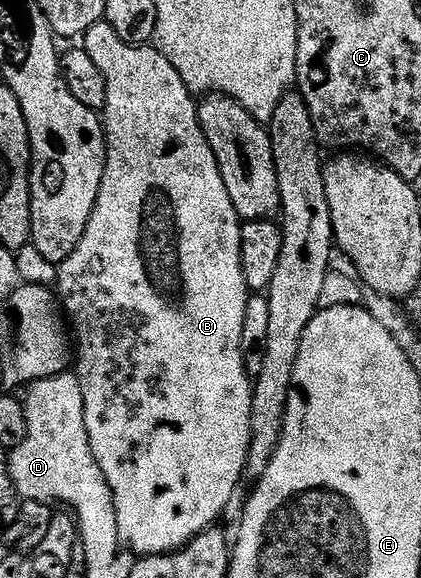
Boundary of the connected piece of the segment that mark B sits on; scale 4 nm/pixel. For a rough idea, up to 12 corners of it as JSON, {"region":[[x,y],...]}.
{"region":[[106,20],[107,163],[58,263],[119,542],[245,478],[241,219],[199,107]]}

